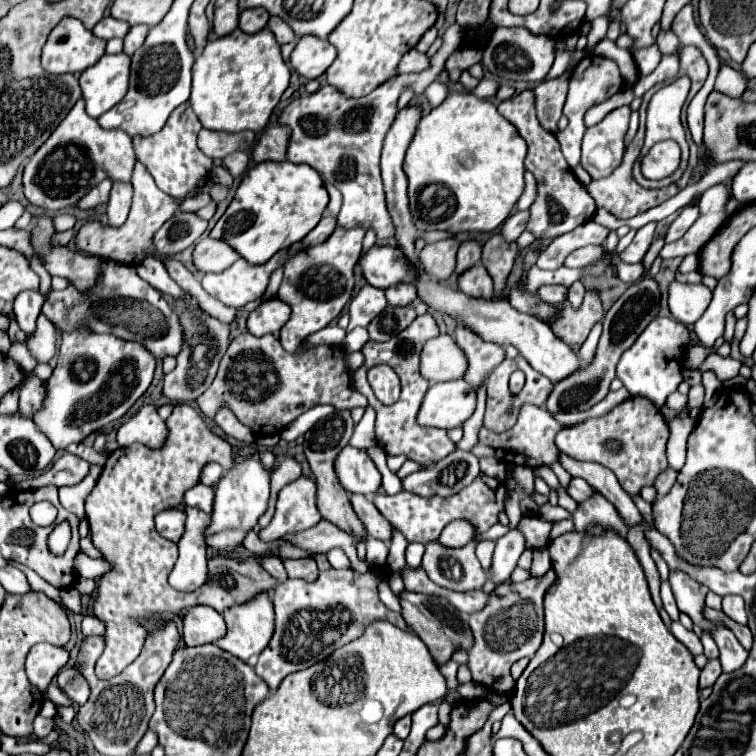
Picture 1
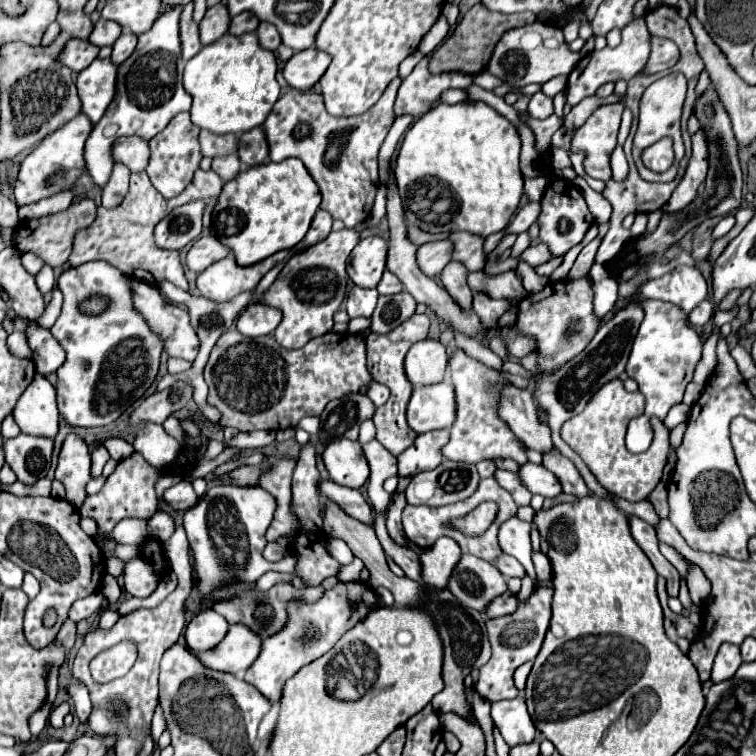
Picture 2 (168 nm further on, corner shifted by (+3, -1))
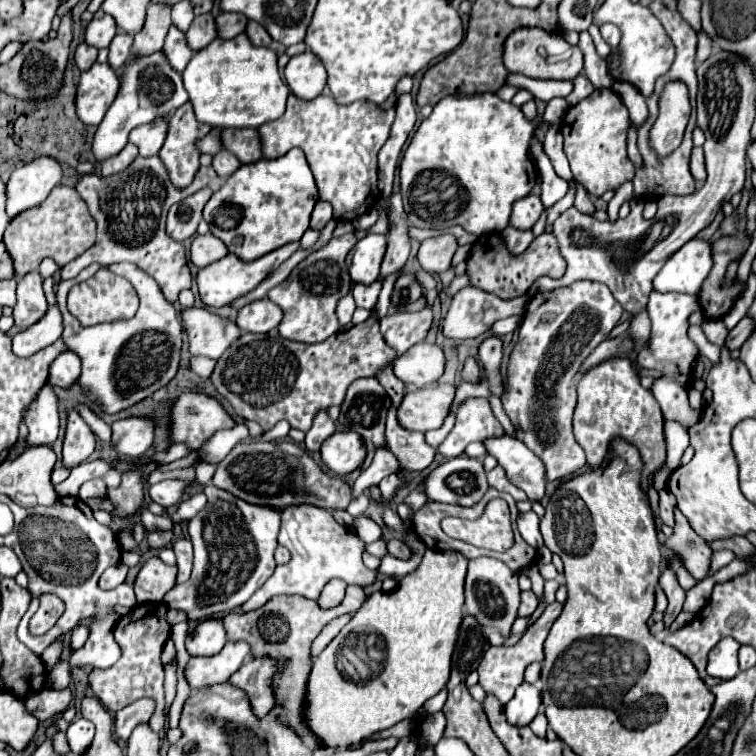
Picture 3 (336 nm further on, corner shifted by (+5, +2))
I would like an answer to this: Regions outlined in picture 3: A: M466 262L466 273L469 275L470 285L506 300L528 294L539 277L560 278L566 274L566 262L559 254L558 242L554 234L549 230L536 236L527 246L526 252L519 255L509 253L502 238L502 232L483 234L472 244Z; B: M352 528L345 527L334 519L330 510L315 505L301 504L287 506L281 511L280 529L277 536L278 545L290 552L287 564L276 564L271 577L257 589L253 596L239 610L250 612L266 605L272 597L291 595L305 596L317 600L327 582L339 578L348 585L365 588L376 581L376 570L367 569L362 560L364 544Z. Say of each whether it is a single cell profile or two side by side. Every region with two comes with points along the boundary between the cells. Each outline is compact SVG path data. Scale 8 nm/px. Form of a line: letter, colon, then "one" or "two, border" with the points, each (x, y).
A: one
B: one

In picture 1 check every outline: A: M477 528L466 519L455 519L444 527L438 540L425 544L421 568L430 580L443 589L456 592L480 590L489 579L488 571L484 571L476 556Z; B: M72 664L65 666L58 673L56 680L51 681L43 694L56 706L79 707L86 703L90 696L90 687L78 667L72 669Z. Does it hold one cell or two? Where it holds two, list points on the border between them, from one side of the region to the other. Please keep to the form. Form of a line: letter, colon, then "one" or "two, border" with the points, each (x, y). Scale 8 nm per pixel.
A: two, border (436, 540), (446, 546), (453, 547), (459, 547), (468, 542), (476, 541)
B: two, border (56, 680), (57, 686), (74, 704)

